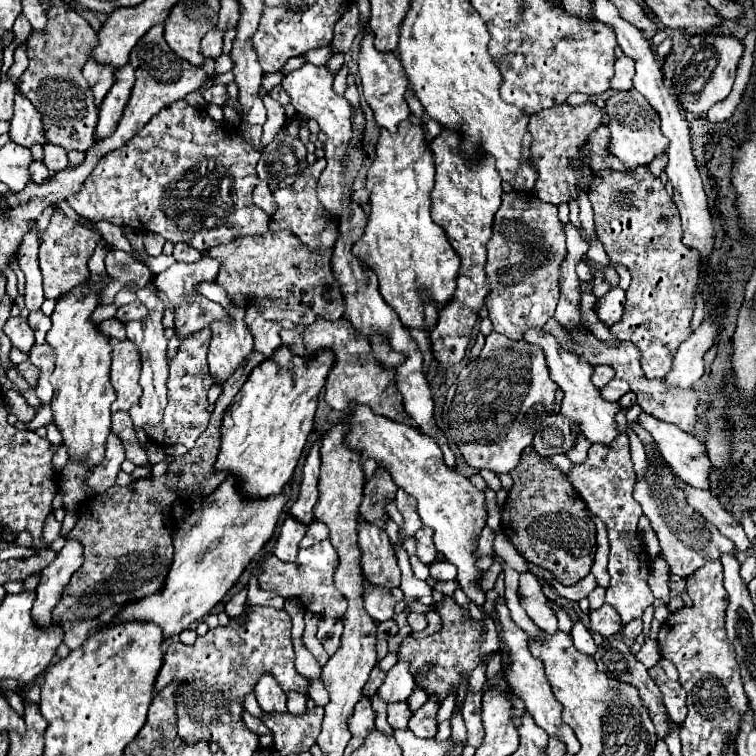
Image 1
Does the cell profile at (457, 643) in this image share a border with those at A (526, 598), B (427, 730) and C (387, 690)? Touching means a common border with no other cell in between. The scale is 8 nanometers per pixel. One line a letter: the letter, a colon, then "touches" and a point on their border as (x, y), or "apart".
A: apart
B: touches (435, 697)
C: touches (409, 670)

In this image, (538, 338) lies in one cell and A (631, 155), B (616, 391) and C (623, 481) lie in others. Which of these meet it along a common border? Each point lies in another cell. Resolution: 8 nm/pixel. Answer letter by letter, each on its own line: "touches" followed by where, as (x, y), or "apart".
A: apart
B: touches (605, 399)
C: touches (618, 432)

